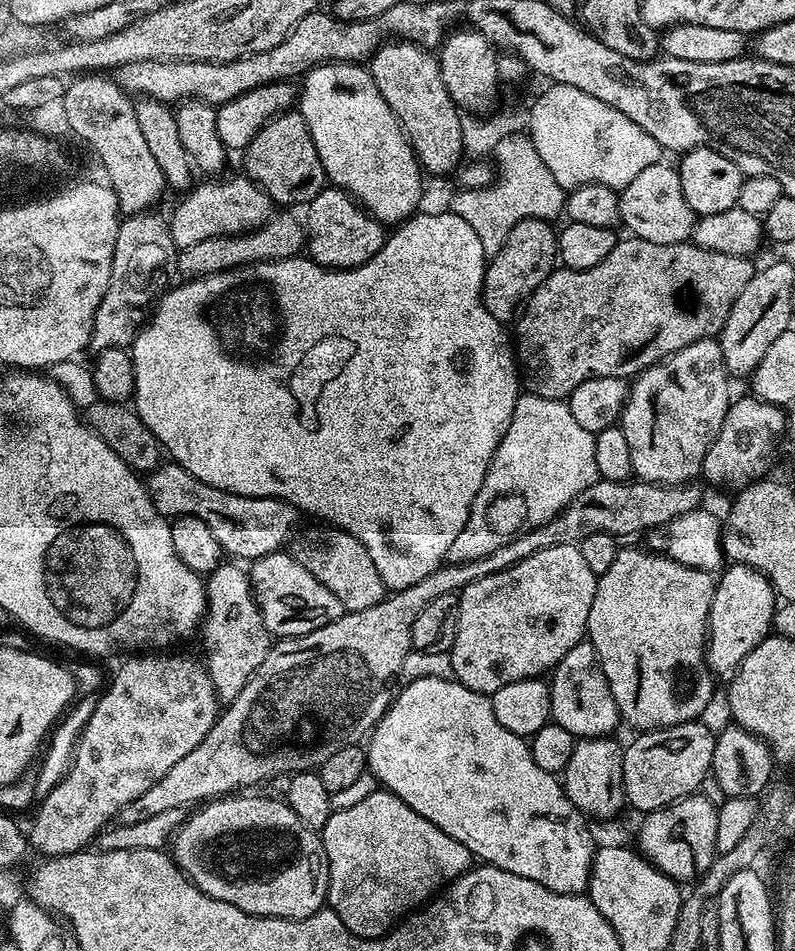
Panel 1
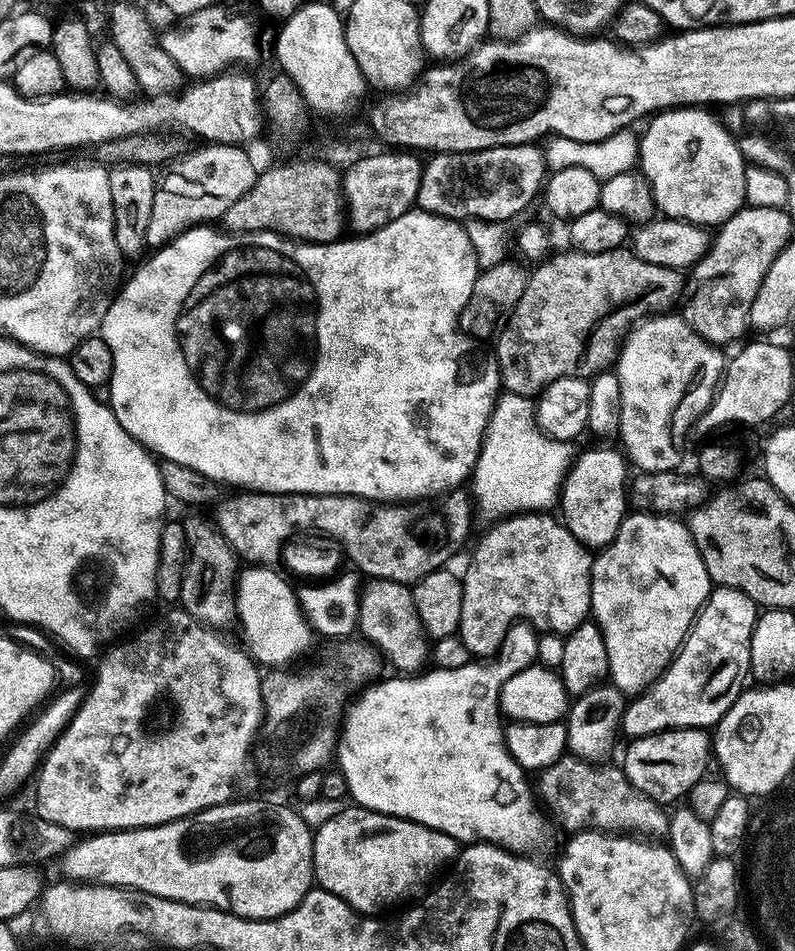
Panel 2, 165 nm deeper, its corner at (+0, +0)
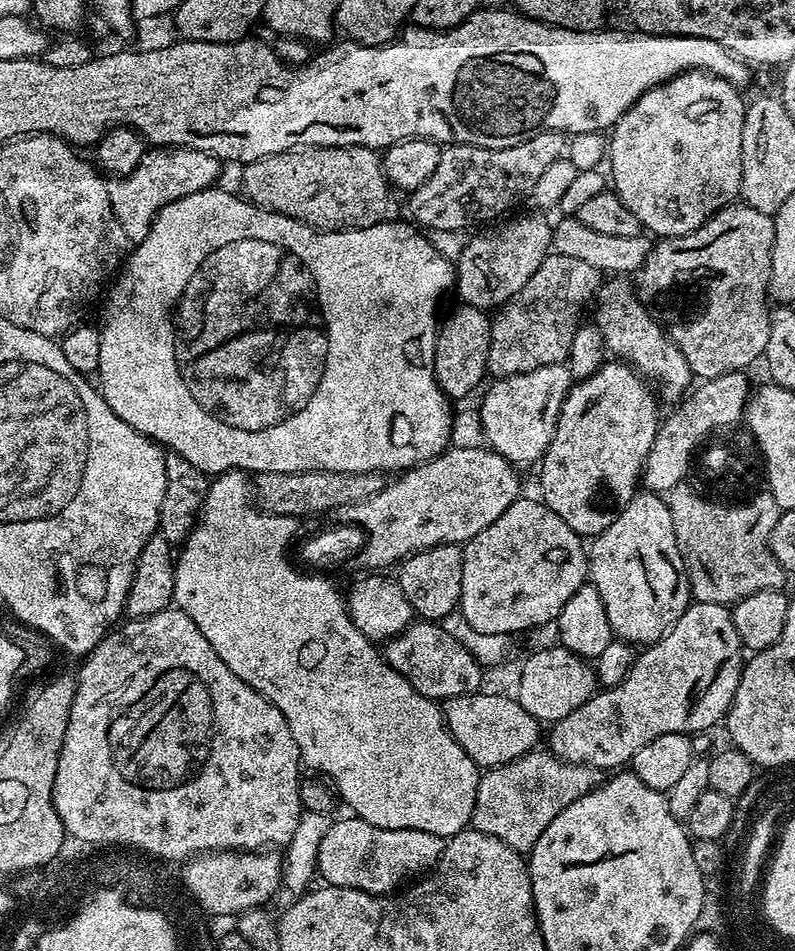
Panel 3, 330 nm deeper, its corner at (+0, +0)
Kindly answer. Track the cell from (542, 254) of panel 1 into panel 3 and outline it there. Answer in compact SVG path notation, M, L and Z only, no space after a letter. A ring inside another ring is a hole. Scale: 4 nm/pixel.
M463 302L457 305L457 308L445 320L443 317L439 325L430 365L438 386L452 402L470 395L479 386L480 379L486 376L492 329L489 313L485 309Z

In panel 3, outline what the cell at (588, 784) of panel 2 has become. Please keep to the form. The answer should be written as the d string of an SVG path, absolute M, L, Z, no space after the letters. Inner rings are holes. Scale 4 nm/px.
M533 750L522 758L487 769L480 777L478 794L474 798L471 827L478 829L482 834L490 834L506 842L506 846L521 854L532 849L534 842L542 838L542 830L546 830L546 826L550 826L550 822L554 822L554 818L558 818L558 814L562 814L562 810L570 806L570 802L578 802L578 798L590 794L590 790L602 783L601 769L585 764L570 764L567 760L553 756L551 751L540 751Z

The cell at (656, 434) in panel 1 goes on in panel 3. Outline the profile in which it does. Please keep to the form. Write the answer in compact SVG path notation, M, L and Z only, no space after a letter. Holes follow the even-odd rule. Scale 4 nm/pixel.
M613 275L601 283L595 294L594 322L602 330L605 349L611 355L612 352L616 355L613 357L631 364L641 378L651 382L661 401L679 401L694 384L690 366L682 356L682 350L668 337L659 322L644 309L644 303L640 301L639 295L633 289L632 292L628 289L628 280L627 275Z

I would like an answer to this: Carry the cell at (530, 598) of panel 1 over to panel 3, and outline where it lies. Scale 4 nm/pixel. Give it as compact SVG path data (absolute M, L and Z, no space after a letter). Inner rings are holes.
M521 498L514 501L495 522L490 522L482 534L463 545L462 558L462 598L459 611L482 634L502 634L524 632L527 628L551 625L560 616L562 606L570 602L574 590L578 590L589 579L588 553L581 537L576 535L554 510L550 510L539 499Z

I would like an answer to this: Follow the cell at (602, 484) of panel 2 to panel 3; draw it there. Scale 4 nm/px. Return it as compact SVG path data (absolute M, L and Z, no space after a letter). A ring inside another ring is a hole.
M606 362L594 374L573 383L562 404L554 438L544 452L544 459L538 464L538 496L545 506L554 510L554 514L558 514L558 518L562 518L562 522L566 522L566 526L570 526L570 530L576 532L577 536L595 538L602 534L602 530L606 530L606 526L614 522L618 509L631 502L632 497L636 495L644 463L654 446L656 432L661 425L662 412L660 414L659 406L661 407L653 389L627 362Z

